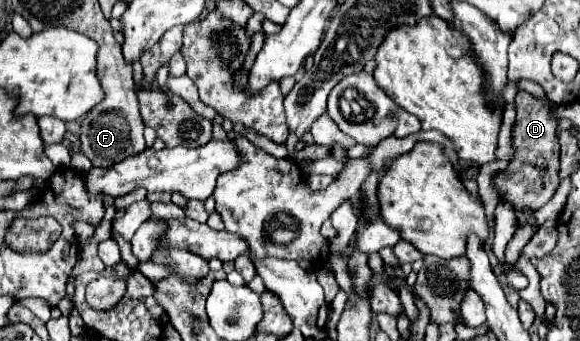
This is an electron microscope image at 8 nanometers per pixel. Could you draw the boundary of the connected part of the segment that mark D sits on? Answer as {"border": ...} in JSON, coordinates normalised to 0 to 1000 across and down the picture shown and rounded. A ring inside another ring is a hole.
{"border":[[[891,270],[888,282],[888,323],[891,323],[891,346],[884,364],[884,463],[878,469],[878,487],[871,504],[860,504],[850,528],[860,575],[874,592],[884,598],[888,622],[891,622],[891,645],[898,663],[905,657],[922,657],[922,645],[909,645],[902,628],[902,610],[919,610],[929,616],[933,604],[940,604],[960,545],[964,545],[964,416],[960,416],[960,346],[950,328],[947,299],[912,276],[912,270]],[[926,463],[940,469],[940,493],[926,493],[922,475]]]}

